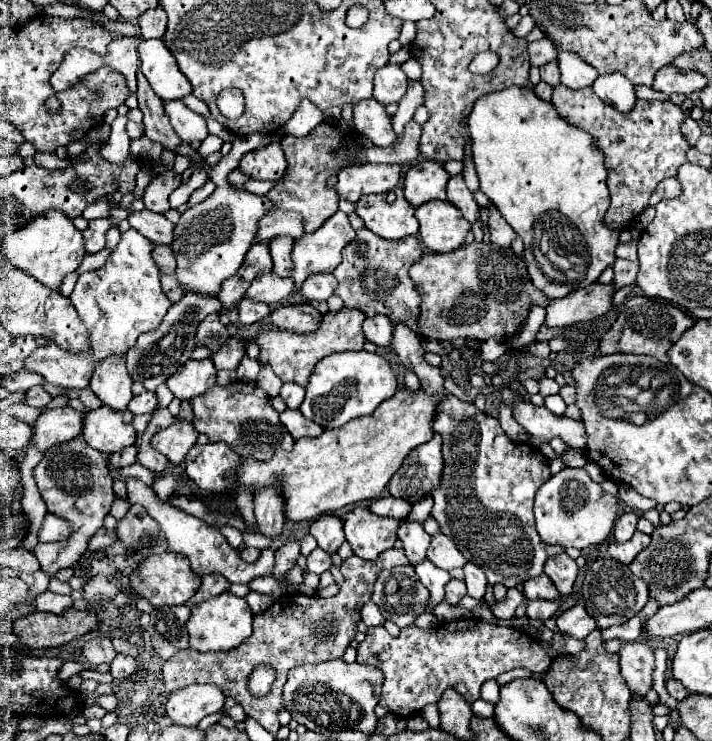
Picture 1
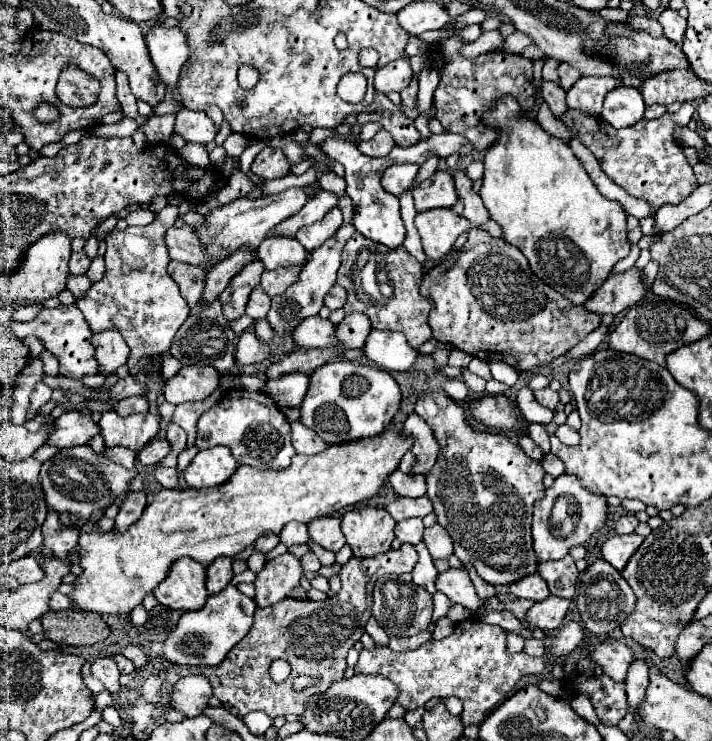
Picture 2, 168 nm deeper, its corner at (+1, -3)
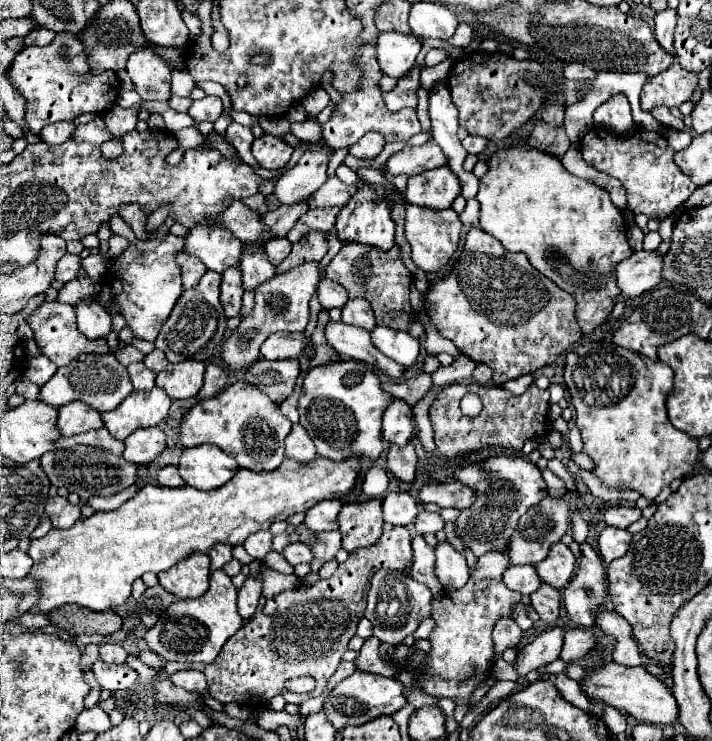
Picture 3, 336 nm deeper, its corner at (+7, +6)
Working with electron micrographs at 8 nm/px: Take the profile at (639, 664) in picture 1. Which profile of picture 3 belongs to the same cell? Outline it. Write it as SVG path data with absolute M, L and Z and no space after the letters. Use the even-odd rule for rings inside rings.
M570 628L564 634L564 648L562 648L560 660L576 662L582 656L586 656L594 646L596 646L596 642L588 628Z

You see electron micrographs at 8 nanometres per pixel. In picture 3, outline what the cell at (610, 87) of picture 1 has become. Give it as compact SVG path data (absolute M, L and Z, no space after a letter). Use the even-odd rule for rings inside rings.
M616 94L614 98L598 106L598 110L594 112L594 124L620 136L636 132L636 124L630 114L630 104L622 94Z

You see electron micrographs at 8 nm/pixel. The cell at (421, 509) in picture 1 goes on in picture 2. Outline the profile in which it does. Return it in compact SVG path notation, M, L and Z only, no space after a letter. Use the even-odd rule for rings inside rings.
M396 469L388 481L392 483L396 493L402 493L402 497L424 497L426 495L426 481L422 475L404 475L400 469Z

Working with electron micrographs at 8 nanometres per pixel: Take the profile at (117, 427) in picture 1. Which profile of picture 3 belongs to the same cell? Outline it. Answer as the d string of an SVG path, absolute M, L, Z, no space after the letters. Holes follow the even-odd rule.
M158 386L146 392L134 390L116 410L104 412L102 420L112 436L124 440L138 428L158 426L170 408L172 400Z

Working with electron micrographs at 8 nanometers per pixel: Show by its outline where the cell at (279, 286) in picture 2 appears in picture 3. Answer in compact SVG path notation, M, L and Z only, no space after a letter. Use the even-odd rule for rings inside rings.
M310 232L302 240L298 240L286 260L276 268L276 272L288 272L294 266L302 266L302 262L320 262L328 252L326 232Z

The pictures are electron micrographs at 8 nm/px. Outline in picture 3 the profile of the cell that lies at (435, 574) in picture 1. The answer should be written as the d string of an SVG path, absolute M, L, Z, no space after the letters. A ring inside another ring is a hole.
M422 536L412 538L412 550L414 550L414 564L410 568L412 578L416 582L426 584L434 596L442 594L442 586L438 586L438 578L434 578L434 550L424 542Z

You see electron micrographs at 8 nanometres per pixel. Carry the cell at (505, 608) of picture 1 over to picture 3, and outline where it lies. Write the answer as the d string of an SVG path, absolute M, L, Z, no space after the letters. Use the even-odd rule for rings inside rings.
M502 618L498 620L498 624L494 626L494 632L492 632L492 638L494 638L494 654L500 656L504 650L508 648L516 648L522 640L522 630L520 626L510 620L510 618Z

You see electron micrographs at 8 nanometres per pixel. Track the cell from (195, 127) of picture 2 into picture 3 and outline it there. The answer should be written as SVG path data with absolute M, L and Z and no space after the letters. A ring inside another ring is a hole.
M204 96L202 100L194 100L192 108L188 110L188 114L196 120L196 122L202 122L202 120L208 120L208 122L216 122L216 118L224 112L224 106L222 106L222 100L218 96Z

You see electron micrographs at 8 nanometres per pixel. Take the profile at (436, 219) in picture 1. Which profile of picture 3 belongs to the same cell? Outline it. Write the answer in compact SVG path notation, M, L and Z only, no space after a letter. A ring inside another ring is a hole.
M408 204L404 230L406 230L406 242L410 244L412 262L424 272L438 272L448 264L452 254L458 250L460 236L462 236L462 222L452 208L430 210L430 208Z

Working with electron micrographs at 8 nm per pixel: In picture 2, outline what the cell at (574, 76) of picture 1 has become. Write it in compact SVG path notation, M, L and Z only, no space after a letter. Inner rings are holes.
M580 77L566 93L568 107L600 115L602 111L602 99L604 95L618 87L620 81L612 77Z

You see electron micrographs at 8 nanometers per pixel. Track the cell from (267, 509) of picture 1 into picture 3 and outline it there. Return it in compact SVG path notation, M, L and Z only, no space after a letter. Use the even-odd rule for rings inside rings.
M260 530L256 534L252 534L246 542L244 548L250 556L254 556L256 560L264 560L266 554L272 550L272 534L270 530Z

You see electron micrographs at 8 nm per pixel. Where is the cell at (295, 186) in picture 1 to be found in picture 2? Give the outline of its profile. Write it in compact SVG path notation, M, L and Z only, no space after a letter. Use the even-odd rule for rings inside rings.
M334 207L318 223L299 229L295 238L306 247L306 251L312 251L320 247L328 237L332 237L340 225L342 225L342 211Z

